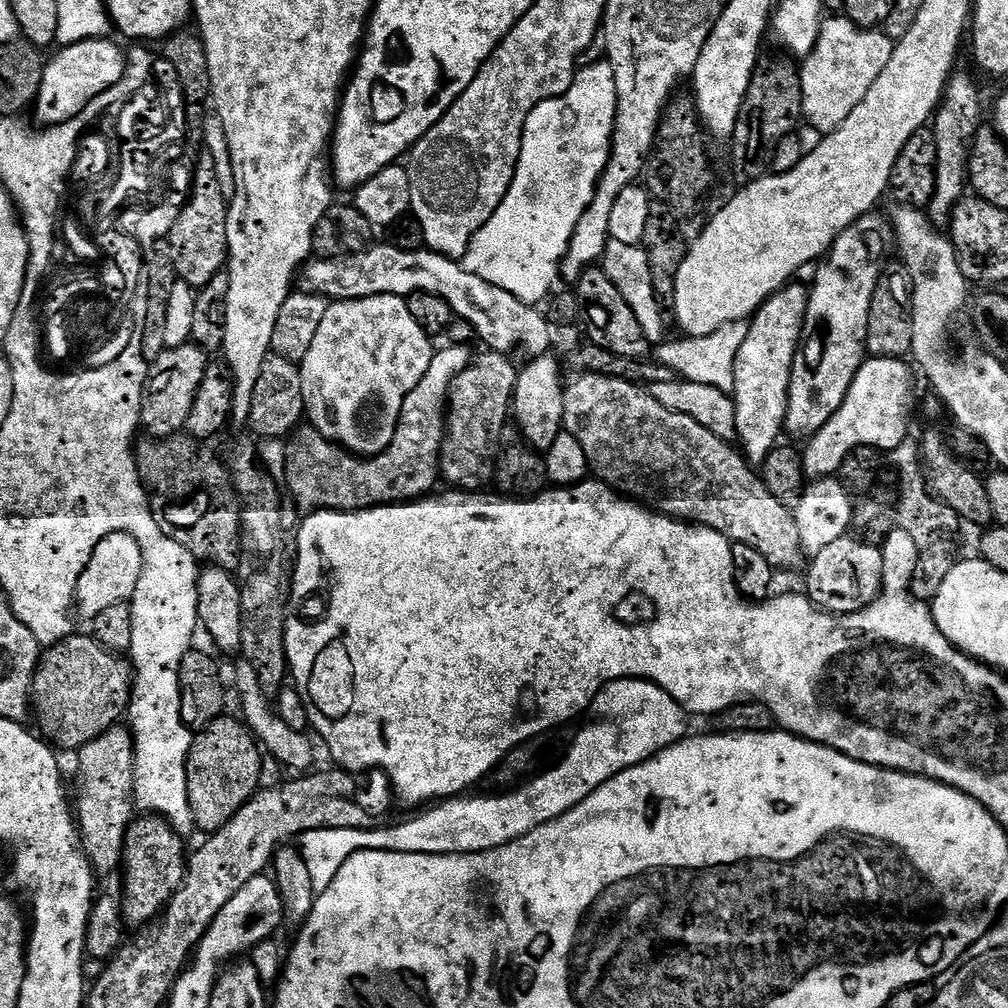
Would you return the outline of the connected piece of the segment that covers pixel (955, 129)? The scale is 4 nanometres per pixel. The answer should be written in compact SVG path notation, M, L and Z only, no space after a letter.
M959 72L949 76L940 107L934 113L938 166L934 194L926 206L926 215L933 226L941 230L949 227L956 204L966 195L966 189L969 187L968 154L972 150L972 139L982 126L983 120L980 119L984 116L984 104L980 101L980 88L976 85L975 78L968 72Z

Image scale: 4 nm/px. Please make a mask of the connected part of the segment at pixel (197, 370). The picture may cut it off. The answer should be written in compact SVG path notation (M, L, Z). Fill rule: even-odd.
M191 342L177 348L165 348L157 360L151 361L140 407L140 428L148 431L145 433L151 439L164 440L184 432L184 423L190 418L198 386L202 386L202 374L206 374L209 363L209 353Z

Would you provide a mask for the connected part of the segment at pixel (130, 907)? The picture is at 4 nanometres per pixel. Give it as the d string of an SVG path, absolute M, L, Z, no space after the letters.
M148 814L143 818L133 819L126 834L122 861L122 880L126 893L124 919L129 925L151 925L179 892L184 884L186 871L184 842L185 837L177 833L163 818Z

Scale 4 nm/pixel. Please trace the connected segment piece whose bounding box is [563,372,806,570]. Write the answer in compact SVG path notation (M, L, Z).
M586 372L577 375L575 379L576 381L573 384L569 383L564 389L563 431L574 434L574 438L578 438L578 442L582 442L582 450L586 450L586 458L595 479L607 484L609 488L623 494L625 497L631 498L663 515L699 524L702 528L713 528L718 534L725 536L729 542L754 546L754 550L758 550L758 554L762 554L762 558L766 558L766 562L770 562L773 569L796 568L800 563L802 563L801 565L805 563L806 553L800 541L798 522L793 509L787 508L782 502L778 502L778 498L774 498L774 494L770 494L770 490L758 475L757 469L749 464L747 459L737 449L736 453L729 441L710 434L710 430L706 430L706 426L694 422L694 418L686 418L686 414L678 414L674 410L666 410L666 406L662 406L662 402L658 402L653 398L651 391L645 390L639 384L632 383L631 380L619 380L613 376L603 376L597 372Z

